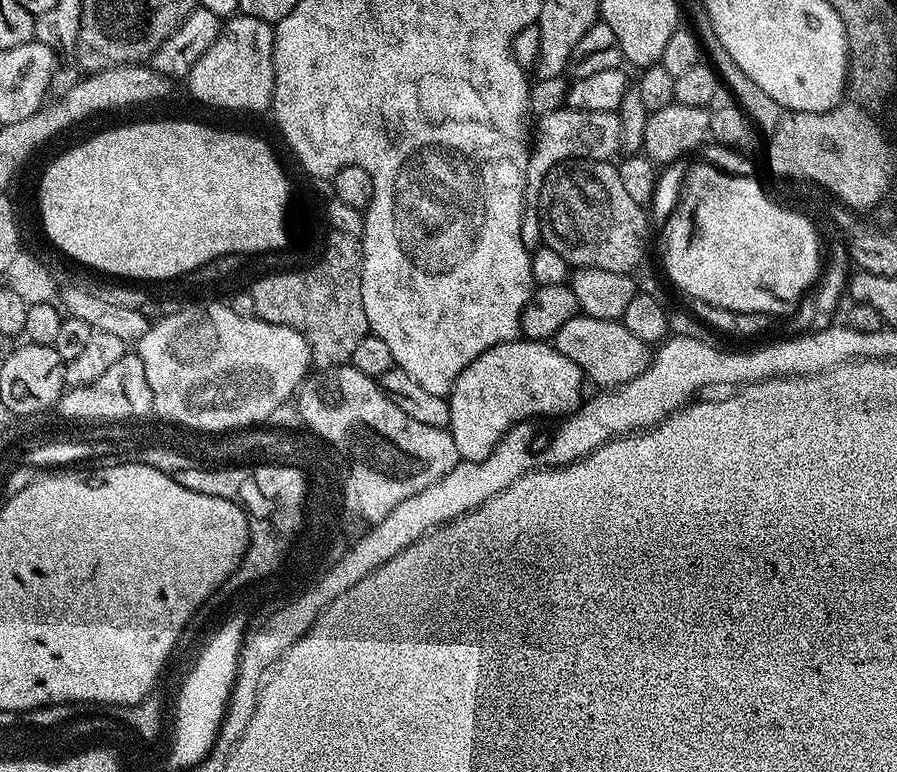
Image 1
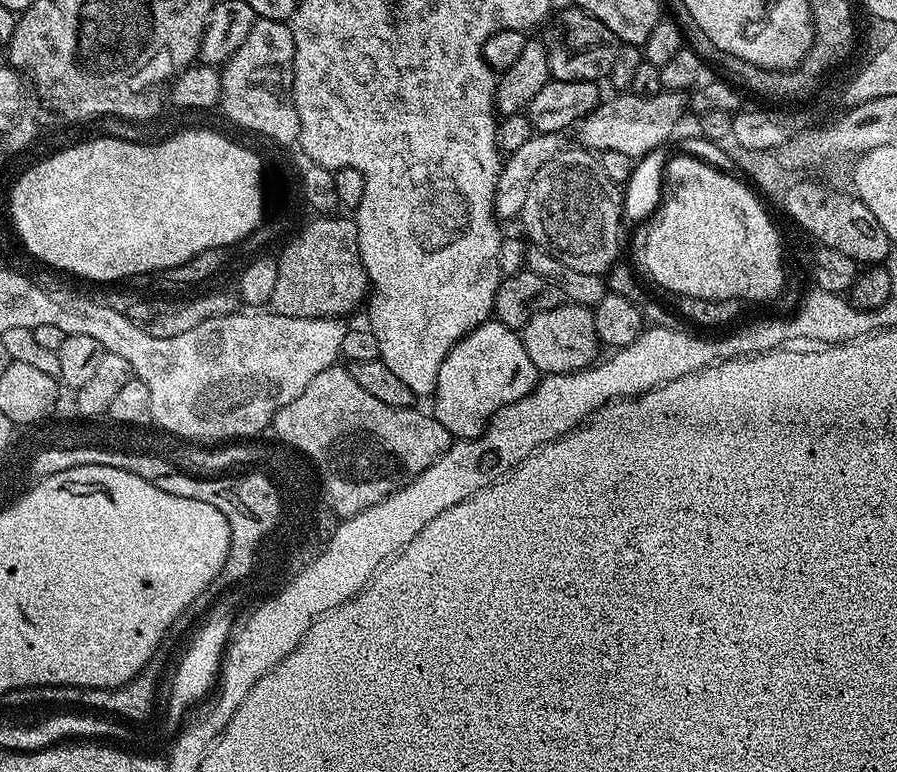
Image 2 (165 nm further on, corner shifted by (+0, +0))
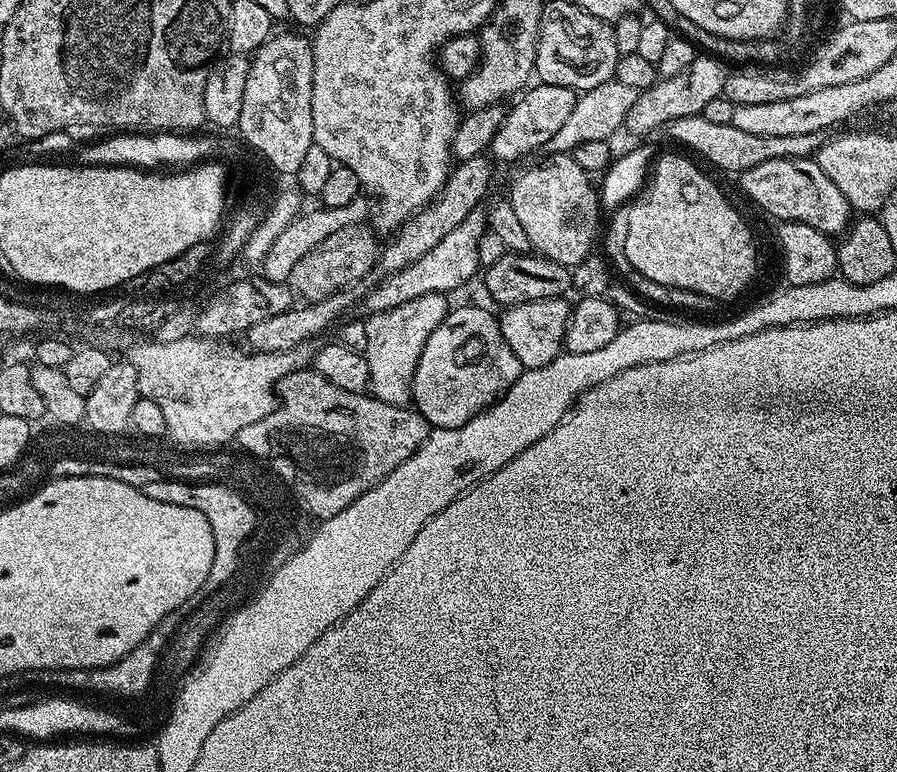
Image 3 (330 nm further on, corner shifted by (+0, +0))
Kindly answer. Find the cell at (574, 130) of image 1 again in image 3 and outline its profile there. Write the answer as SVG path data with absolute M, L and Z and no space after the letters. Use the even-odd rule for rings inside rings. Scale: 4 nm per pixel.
M707 54L697 55L694 62L690 62L690 66L686 66L686 70L682 70L682 74L674 74L674 78L666 78L665 80L657 79L654 86L650 86L646 91L637 95L634 106L630 106L630 114L626 121L627 131L632 131L638 138L644 138L647 132L652 132L655 128L663 129L678 118L690 118L691 116L701 115L704 106L714 98L723 96L724 87L726 86L726 78L729 69L726 67L725 61L716 59L715 56Z

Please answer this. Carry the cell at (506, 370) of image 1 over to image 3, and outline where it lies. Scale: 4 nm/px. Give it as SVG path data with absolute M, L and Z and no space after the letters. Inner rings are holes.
M472 304L465 308L453 307L448 317L436 327L434 334L430 334L422 350L422 358L418 358L412 379L411 403L417 412L425 416L432 428L457 428L499 400L520 377L521 371L518 358L514 358L514 350L510 350L510 346L506 346L506 338L502 338L500 321L495 311L487 312Z

